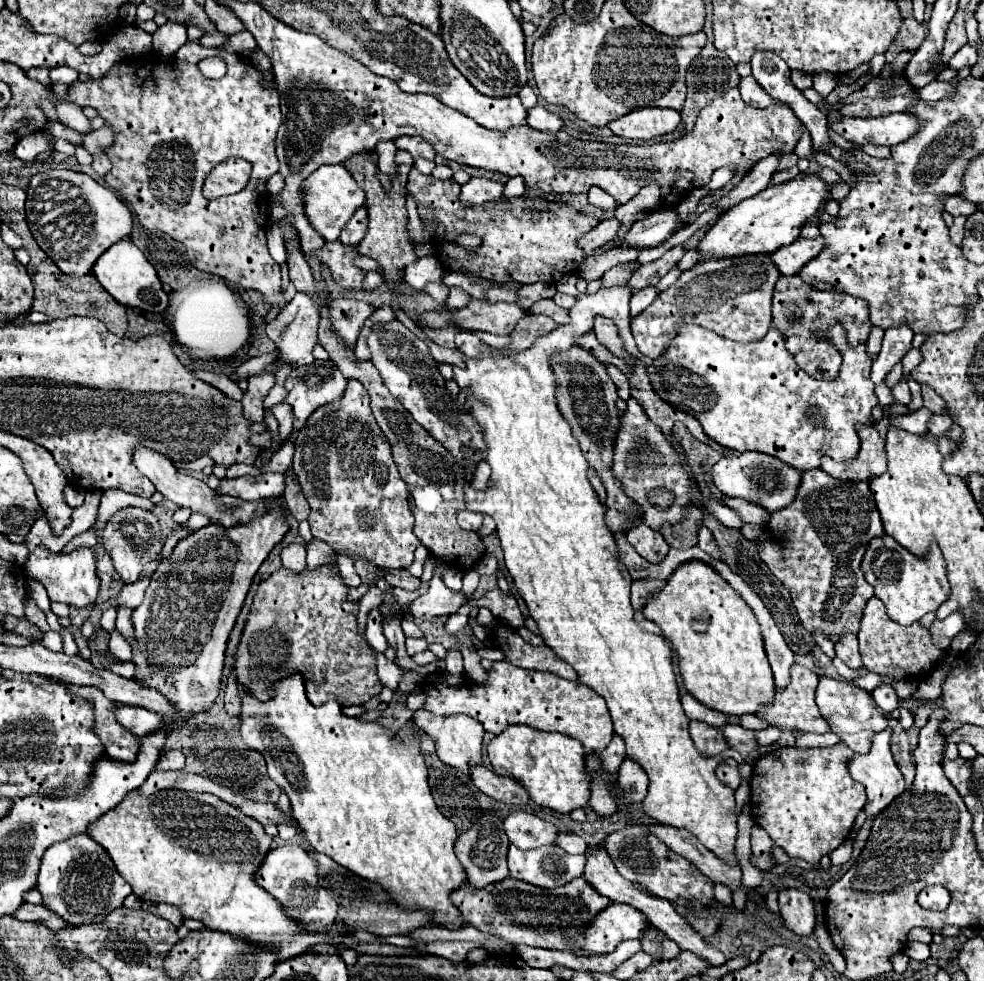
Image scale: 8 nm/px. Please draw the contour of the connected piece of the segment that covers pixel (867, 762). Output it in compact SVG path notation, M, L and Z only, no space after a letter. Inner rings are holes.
M890 728L876 732L872 738L872 744L870 744L870 752L868 754L854 752L854 756L848 760L848 772L850 772L852 780L864 784L864 788L866 788L868 802L864 806L864 812L868 816L880 814L896 796L900 796L904 792L904 778L902 778L902 774L892 758L892 752L890 752L890 736L892 736Z

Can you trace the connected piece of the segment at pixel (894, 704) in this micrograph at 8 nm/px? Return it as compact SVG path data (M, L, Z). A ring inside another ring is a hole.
M880 684L878 688L874 688L872 698L886 714L890 714L894 708L898 708L898 694L894 692L894 688L890 684Z

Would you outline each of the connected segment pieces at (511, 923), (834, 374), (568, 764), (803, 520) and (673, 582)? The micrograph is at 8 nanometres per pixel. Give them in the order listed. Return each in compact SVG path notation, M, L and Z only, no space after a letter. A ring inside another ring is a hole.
M512 876L488 884L484 888L476 888L470 882L460 886L450 894L452 904L460 910L464 920L476 926L482 932L498 934L512 944L528 944L536 948L562 950L576 956L584 956L584 950L576 944L576 936L584 934L590 922L608 908L610 900L594 890L594 886L584 878L574 878L572 882L558 888L538 888L534 884L516 880ZM554 918L554 944L550 944L550 924Z
M782 276L776 282L774 298L772 298L772 318L774 324L786 332L786 346L792 352L796 364L810 374L816 380L826 380L832 382L838 378L842 357L832 344L826 344L824 340L816 340L814 332L816 328L826 328L832 322L840 322L846 328L848 342L850 344L860 344L866 342L868 332L870 332L870 320L868 320L868 302L862 298L848 296L844 292L826 292L826 290L814 290L808 284L800 280L800 276Z
M512 724L502 734L494 736L486 750L494 772L520 782L526 788L530 800L534 800L538 806L560 814L570 814L574 808L588 804L590 780L584 774L586 750L576 738L540 732L526 724Z
M820 468L816 470L808 470L802 474L802 484L800 484L800 490L798 490L798 496L796 500L786 506L784 510L780 510L778 514L772 514L770 522L766 524L764 528L764 534L756 540L760 544L760 556L764 558L764 562L768 564L768 568L772 570L772 574L790 590L790 596L792 596L792 602L794 602L794 608L798 612L798 618L802 620L804 628L806 630L820 630L824 632L830 640L836 640L836 636L840 636L842 632L856 632L858 630L858 622L860 622L860 610L864 608L864 602L868 602L868 598L874 596L872 592L872 586L868 586L868 582L864 580L864 572L860 568L860 562L862 562L862 556L864 556L864 550L868 546L868 542L876 536L876 534L882 534L884 528L882 528L882 520L880 520L880 512L876 510L876 504L874 504L874 498L870 494L870 488L868 488L868 480L864 482L840 482L840 480L832 480L828 478L828 474L824 474Z
M688 560L680 564L666 578L664 588L648 598L648 602L642 608L642 614L646 620L652 620L654 624L658 624L664 636L672 642L678 654L682 682L696 700L724 714L754 714L762 704L772 702L774 678L772 678L772 670L766 658L760 624L754 612L750 610L750 606L742 600L742 596L710 564L702 560ZM694 620L704 620L708 630L696 632L692 628Z

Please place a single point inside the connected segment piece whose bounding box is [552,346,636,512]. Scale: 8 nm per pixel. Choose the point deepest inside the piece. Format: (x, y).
(586, 399)

